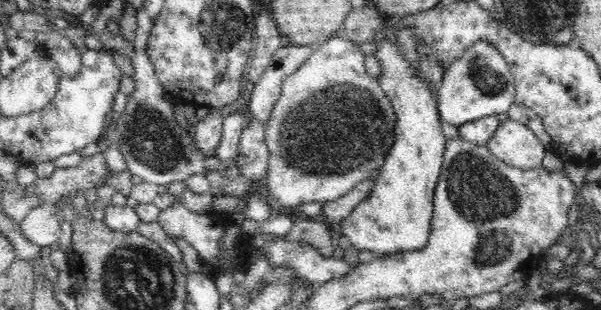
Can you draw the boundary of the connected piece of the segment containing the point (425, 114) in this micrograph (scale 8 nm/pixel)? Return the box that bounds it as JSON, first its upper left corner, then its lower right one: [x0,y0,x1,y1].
[340,36,446,255]

